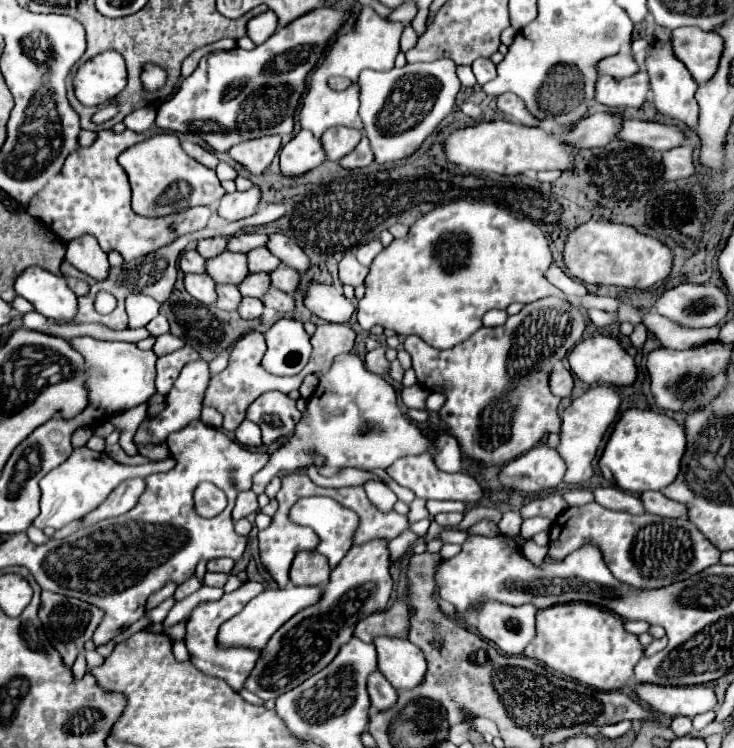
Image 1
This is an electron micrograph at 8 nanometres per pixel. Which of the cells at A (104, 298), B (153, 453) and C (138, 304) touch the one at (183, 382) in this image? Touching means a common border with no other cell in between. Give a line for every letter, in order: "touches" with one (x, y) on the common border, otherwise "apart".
A: apart
B: touches (151, 444)
C: apart

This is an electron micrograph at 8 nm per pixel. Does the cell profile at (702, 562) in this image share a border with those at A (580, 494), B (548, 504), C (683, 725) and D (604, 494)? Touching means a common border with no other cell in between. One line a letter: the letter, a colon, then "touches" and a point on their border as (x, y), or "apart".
A: touches (581, 505)
B: touches (561, 512)
C: apart
D: touches (616, 509)

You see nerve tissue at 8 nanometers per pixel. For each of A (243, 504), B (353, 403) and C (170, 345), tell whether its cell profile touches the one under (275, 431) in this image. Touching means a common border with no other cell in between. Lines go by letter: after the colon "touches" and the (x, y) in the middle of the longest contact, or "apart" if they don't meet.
A: apart
B: touches (296, 426)
C: apart

